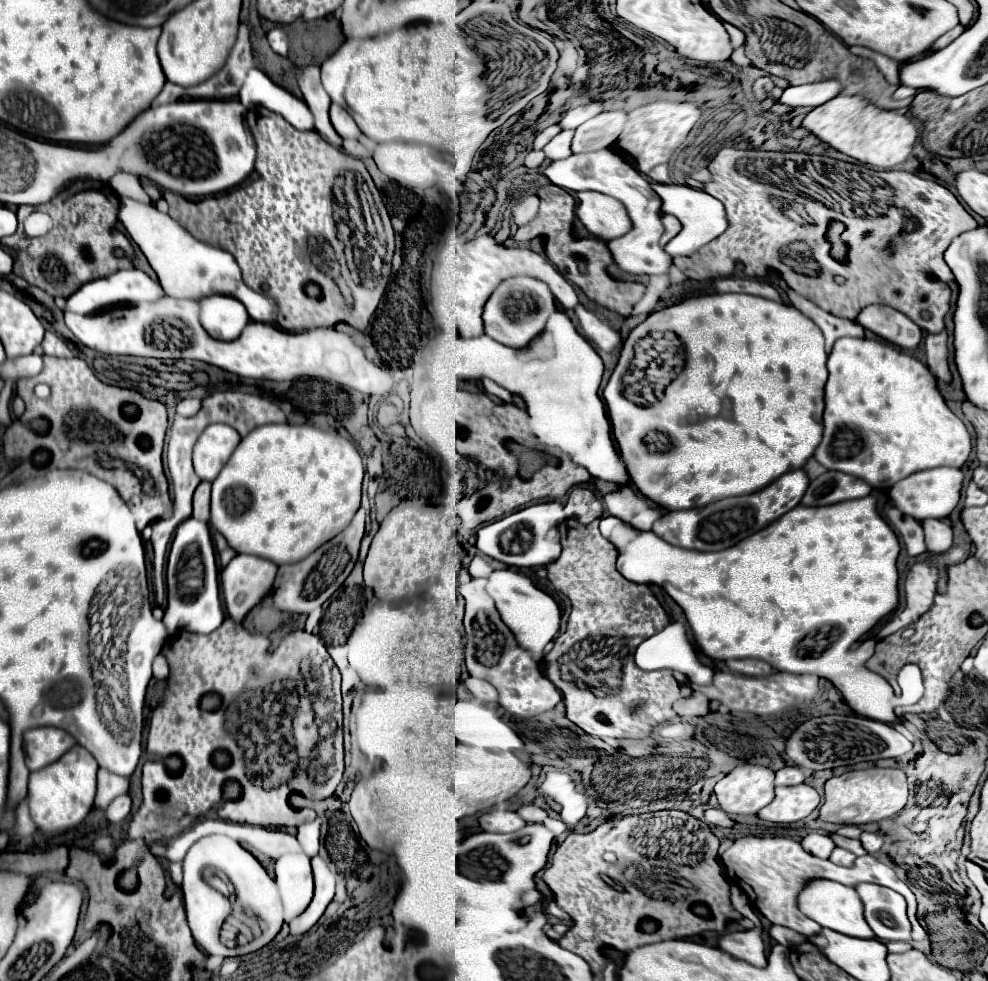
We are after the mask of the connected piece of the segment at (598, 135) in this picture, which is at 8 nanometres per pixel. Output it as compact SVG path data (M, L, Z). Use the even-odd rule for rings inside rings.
M605 111L597 117L585 121L581 127L575 129L573 137L573 153L585 153L585 151L599 151L611 147L627 121L625 111Z

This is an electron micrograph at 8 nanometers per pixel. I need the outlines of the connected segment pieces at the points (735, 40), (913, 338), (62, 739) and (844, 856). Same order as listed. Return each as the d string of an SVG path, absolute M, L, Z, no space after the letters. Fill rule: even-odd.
M725 23L725 29L727 29L727 33L731 35L731 45L733 45L733 49L737 49L737 47L741 47L741 45L745 43L745 33L743 33L739 27L735 27L735 25L731 25L731 23Z
M887 305L865 307L857 315L856 322L901 349L915 349L923 335L921 329L907 315L895 311Z
M33 727L23 733L23 749L25 749L25 765L29 771L39 771L51 763L55 763L61 755L65 755L73 745L75 737L59 727Z
M835 847L833 849L833 853L831 853L831 857L829 857L833 863L837 863L837 865L851 865L853 861L855 861L855 855L851 853L851 851L847 851L847 849L841 849L841 847Z

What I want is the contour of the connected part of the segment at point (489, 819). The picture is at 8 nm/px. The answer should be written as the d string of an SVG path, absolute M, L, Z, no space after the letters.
M491 809L479 817L479 825L483 831L489 831L489 833L513 833L525 827L527 823L515 811Z

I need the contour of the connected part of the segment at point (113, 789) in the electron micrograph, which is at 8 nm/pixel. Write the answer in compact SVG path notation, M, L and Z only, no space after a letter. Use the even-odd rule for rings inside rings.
M103 767L97 773L97 797L93 807L95 809L105 809L117 795L123 795L129 791L129 781L113 775L111 771L105 771Z

